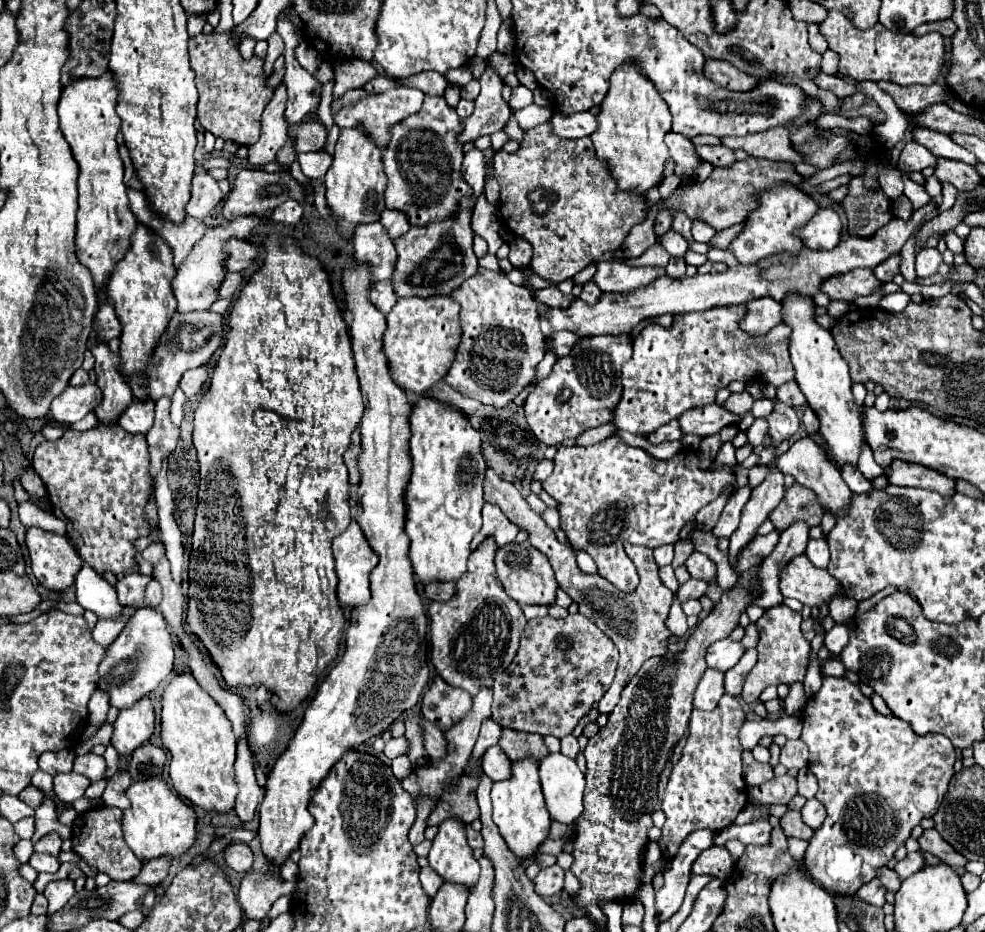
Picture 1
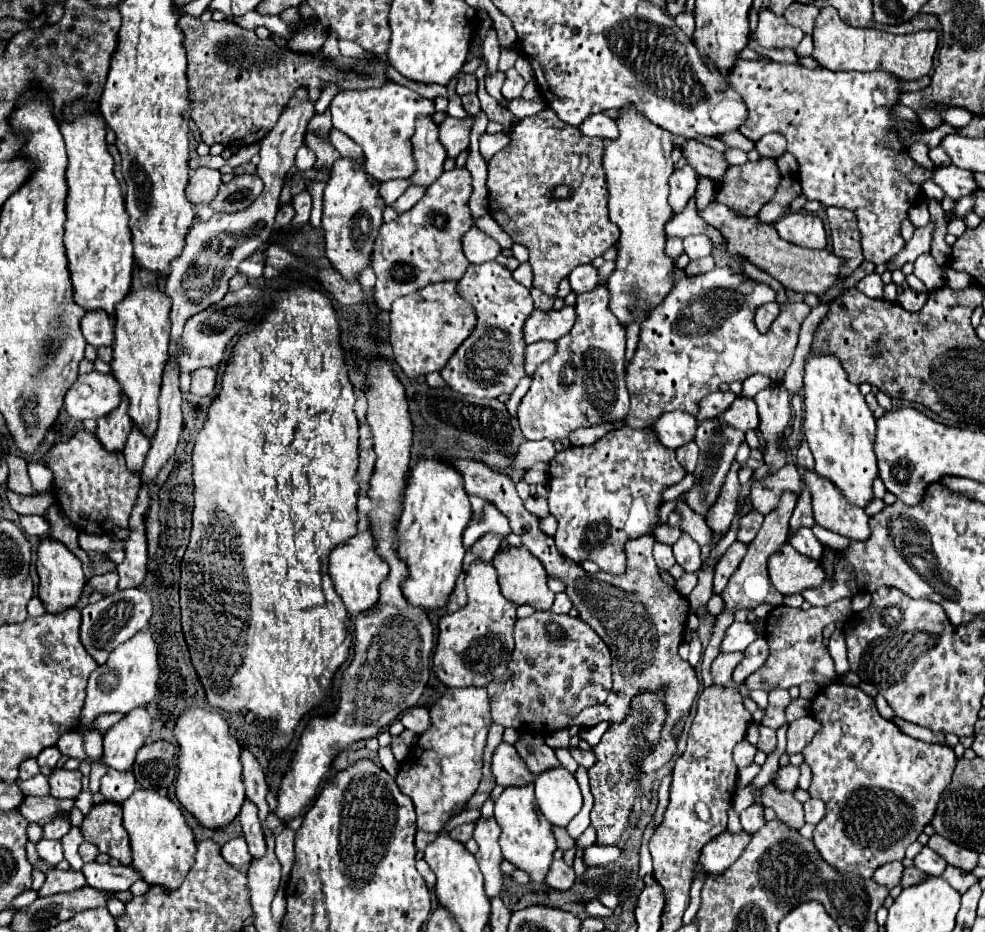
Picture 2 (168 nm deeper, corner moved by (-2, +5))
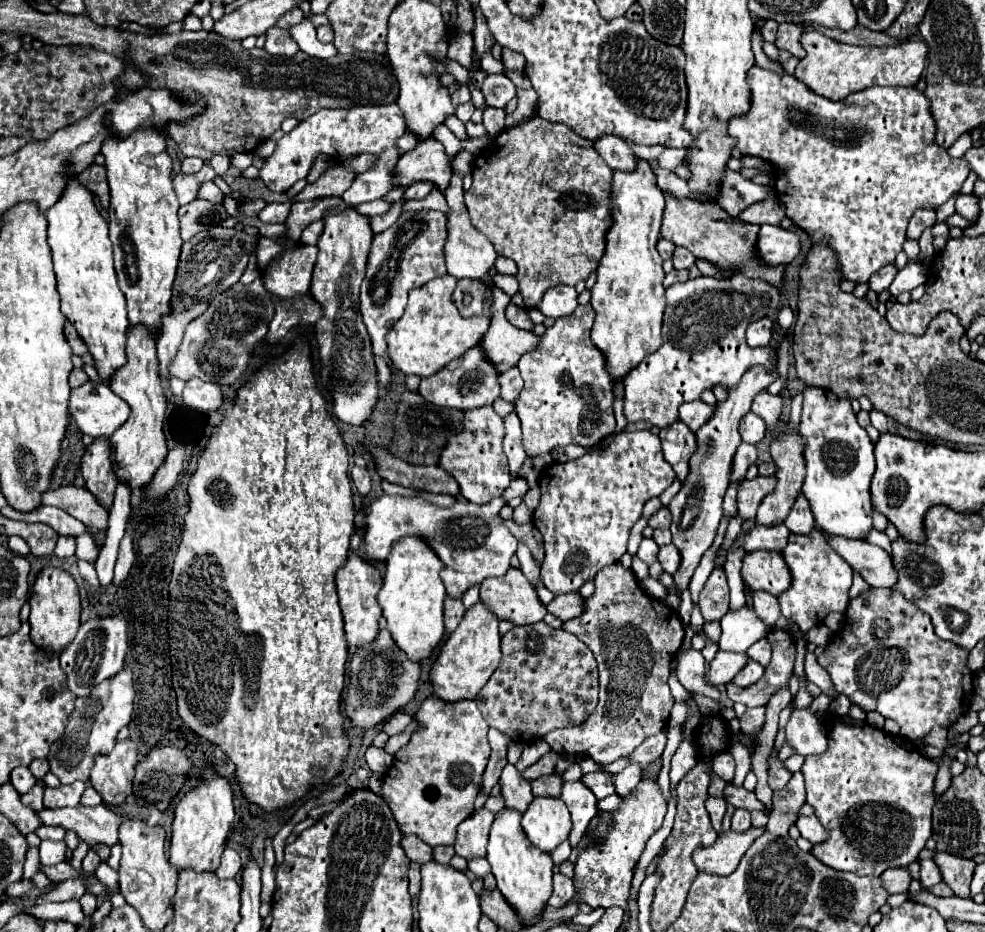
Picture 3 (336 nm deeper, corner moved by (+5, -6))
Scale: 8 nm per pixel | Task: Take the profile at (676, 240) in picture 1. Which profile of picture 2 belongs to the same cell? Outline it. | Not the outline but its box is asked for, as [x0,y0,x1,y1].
[665,196,723,247]

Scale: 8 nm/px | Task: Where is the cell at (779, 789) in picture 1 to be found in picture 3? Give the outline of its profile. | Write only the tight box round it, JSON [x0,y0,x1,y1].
[768,756,790,790]

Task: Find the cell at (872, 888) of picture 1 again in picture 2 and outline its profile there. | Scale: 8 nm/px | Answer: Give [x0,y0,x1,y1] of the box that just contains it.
[875,861,903,889]

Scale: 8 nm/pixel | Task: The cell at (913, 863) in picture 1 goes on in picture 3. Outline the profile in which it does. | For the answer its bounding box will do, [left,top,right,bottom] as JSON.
[920,860,942,888]

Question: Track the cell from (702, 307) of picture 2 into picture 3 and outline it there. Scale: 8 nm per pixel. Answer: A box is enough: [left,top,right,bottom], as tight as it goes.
[624,274,780,426]

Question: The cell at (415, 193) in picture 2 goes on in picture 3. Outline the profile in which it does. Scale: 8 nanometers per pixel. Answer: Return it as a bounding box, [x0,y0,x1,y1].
[404,182,432,202]

